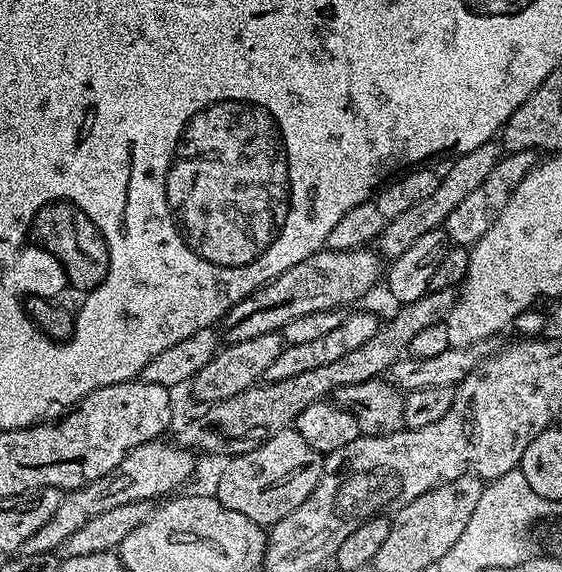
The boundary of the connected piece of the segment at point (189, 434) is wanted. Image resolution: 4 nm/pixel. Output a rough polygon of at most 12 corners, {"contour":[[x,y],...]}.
{"contour":[[455,287],[397,306],[339,361],[261,381],[190,420],[175,442],[231,457],[289,430],[337,387],[381,378],[443,323]]}

